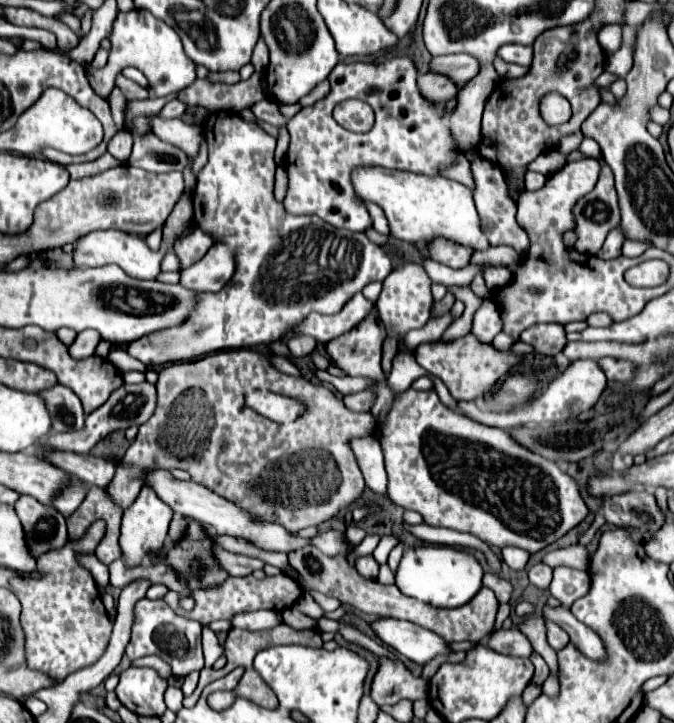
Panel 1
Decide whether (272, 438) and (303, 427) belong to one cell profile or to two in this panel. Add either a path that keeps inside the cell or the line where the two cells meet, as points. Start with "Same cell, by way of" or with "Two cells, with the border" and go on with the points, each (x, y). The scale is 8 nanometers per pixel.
Same cell, by way of (285, 432)

